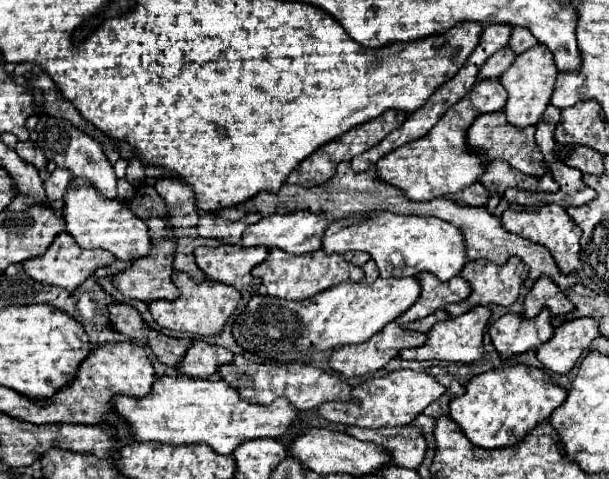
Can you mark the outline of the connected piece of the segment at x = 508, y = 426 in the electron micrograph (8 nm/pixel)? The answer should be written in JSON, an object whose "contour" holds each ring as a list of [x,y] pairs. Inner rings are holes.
{"contour":[[[512,365],[506,369],[496,369],[496,371],[486,371],[482,375],[476,375],[468,381],[466,393],[462,397],[456,397],[450,401],[450,417],[460,425],[464,435],[478,447],[482,449],[498,449],[498,447],[508,447],[514,443],[520,443],[538,423],[550,419],[552,411],[560,407],[566,399],[566,391],[550,381],[550,377],[534,367],[528,365]]]}

